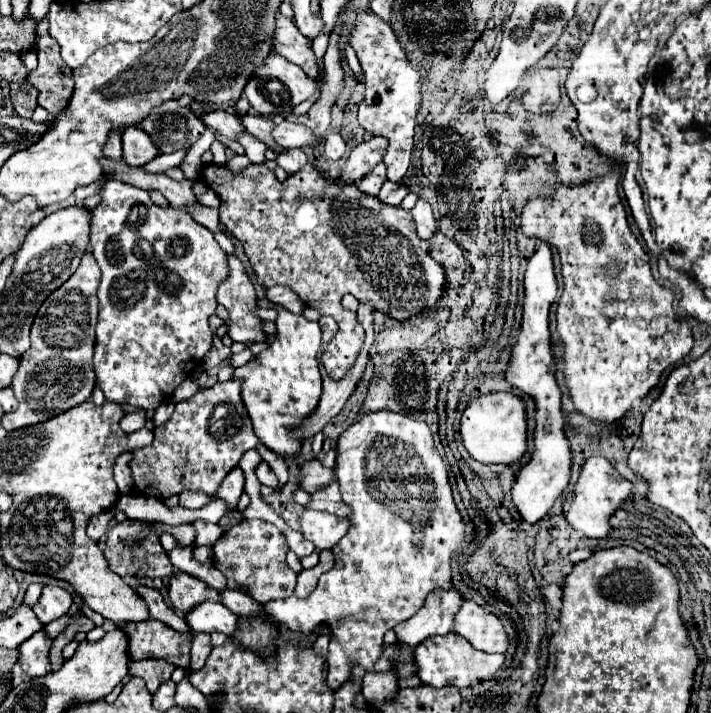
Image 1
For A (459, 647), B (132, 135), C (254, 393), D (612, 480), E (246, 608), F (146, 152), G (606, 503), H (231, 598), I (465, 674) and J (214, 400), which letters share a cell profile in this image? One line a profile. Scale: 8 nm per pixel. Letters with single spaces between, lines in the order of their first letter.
A I
B F
C
D G
E H
J

